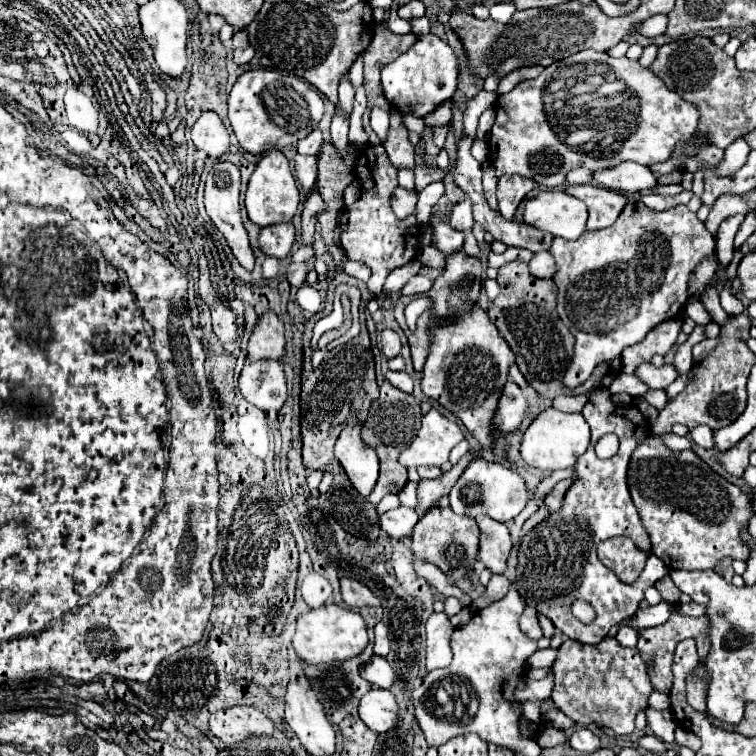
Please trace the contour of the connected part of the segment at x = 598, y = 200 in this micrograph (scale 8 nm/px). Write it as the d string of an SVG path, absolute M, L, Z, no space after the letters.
M566 186L568 194L580 198L588 208L588 230L600 230L616 222L620 212L624 210L628 196L622 192L614 192L602 186Z

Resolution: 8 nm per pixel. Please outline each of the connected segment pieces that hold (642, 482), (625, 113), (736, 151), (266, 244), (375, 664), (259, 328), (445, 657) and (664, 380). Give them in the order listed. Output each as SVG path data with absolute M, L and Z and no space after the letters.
M650 434L630 458L628 488L652 540L652 554L668 568L706 570L726 556L748 560L750 548L740 534L754 516L750 494L716 474L692 450L674 452L660 436Z
M582 50L550 64L538 78L524 80L508 94L498 96L496 122L488 138L490 162L498 178L504 174L520 174L546 188L558 188L566 184L566 174L578 166L602 170L624 160L644 166L662 162L672 154L676 142L692 138L698 118L696 106L678 98L678 94L668 90L666 84L654 76L650 68L640 66L640 62L628 60L626 56L612 58L606 52Z
M736 138L728 148L726 148L726 154L724 154L724 162L720 164L718 172L724 176L724 174L734 174L744 162L746 162L746 156L748 156L750 148L746 144L744 138Z
M292 224L266 226L258 234L258 244L266 256L286 258L286 254L294 244L294 226Z
M372 656L372 660L364 666L360 666L360 676L366 678L372 686L376 688L390 688L392 682L396 680L394 670L390 668L388 660L382 656Z
M266 310L258 316L248 340L248 360L282 360L284 356L284 324L280 318Z
M432 614L426 622L426 670L444 668L452 662L450 636L454 626L446 614Z
M646 364L636 370L636 376L642 378L642 382L646 382L650 388L668 388L678 378L678 370L674 364L664 364L662 368Z

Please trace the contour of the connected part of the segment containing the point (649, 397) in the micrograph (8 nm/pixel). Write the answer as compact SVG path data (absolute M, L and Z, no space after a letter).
M649 389L646 394L646 402L650 402L656 410L662 410L668 402L668 396L666 396L666 390L662 389Z

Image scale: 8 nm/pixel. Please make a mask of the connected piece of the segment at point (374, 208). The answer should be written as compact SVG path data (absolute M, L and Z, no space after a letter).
M378 146L372 176L368 176L368 178L358 176L358 180L362 184L360 198L352 206L346 206L340 214L342 248L346 250L346 256L350 260L364 262L372 270L372 276L368 280L368 290L376 296L382 294L386 276L394 268L410 262L416 256L418 246L420 246L420 226L416 224L416 218L408 216L406 220L398 220L398 218L394 218L394 212L390 208L390 194L398 186L396 176L398 176L398 170L390 164L384 148Z

